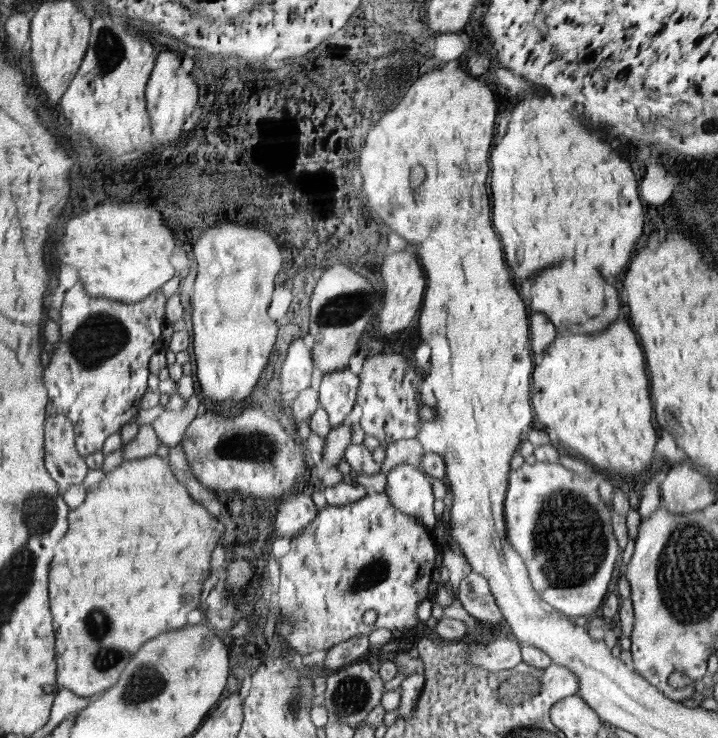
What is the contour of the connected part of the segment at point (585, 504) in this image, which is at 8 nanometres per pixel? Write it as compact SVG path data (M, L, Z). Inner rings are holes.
M524 463L520 468L512 470L511 472L511 488L507 490L507 498L504 500L505 519L507 520L507 533L509 534L509 541L512 546L523 556L525 565L529 570L529 576L533 582L533 586L542 595L542 598L550 603L554 611L562 616L569 618L578 618L579 616L589 616L594 614L602 602L606 599L606 592L608 592L608 584L612 580L612 570L614 564L618 560L620 554L620 546L616 542L614 530L612 530L612 516L610 515L610 508L604 504L604 500L598 494L598 480L599 477L590 478L586 473L572 472L566 469L561 463L560 468L530 468L530 464Z

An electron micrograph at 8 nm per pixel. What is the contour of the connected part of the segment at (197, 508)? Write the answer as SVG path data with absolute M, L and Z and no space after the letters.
M158 455L124 459L116 469L107 472L106 476L94 489L87 491L85 501L80 506L71 509L68 519L70 519L70 528L67 529L67 534L55 545L48 575L49 605L56 638L56 688L67 688L76 696L80 696L80 698L94 698L110 689L119 681L125 666L139 652L144 642L148 642L150 638L156 638L158 634L162 634L162 632L166 632L170 628L182 628L186 624L188 614L192 610L196 610L198 604L200 604L202 586L204 586L204 580L210 576L212 550L216 548L216 544L220 540L220 532L212 528L212 522L216 520L212 513L205 506L200 506L196 500L192 500L192 496L188 494L186 486L182 486L176 480L176 474L168 466L168 462Z

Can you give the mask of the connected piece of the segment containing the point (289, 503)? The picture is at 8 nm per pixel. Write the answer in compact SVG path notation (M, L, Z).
M303 492L283 496L277 510L275 534L278 538L295 538L319 513L312 497Z

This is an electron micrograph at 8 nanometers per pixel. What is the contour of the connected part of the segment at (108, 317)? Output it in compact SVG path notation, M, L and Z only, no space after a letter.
M82 282L66 292L64 304L60 308L62 338L56 344L54 356L48 364L48 374L44 374L44 378L49 394L48 414L65 414L73 422L75 446L81 457L101 450L109 436L120 433L126 422L132 422L137 417L142 397L148 390L148 362L156 350L164 348L162 326L166 300L168 297L160 289L135 303L96 298L84 290Z

